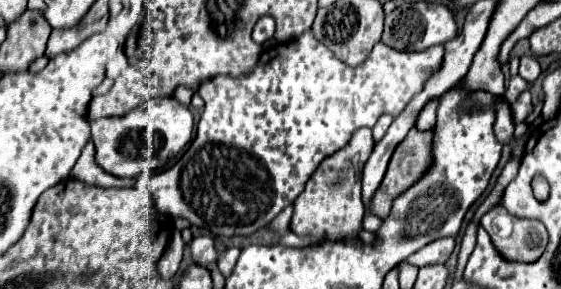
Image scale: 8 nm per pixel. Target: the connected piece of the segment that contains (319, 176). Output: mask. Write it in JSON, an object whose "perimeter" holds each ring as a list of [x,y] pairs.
{"perimeter":[[[360,127],[354,131],[352,139],[346,147],[332,153],[324,159],[316,171],[310,175],[304,191],[294,201],[294,215],[290,227],[298,227],[300,237],[316,237],[312,245],[330,243],[330,235],[340,235],[342,241],[358,241],[358,233],[362,231],[364,219],[364,205],[360,199],[360,179],[362,167],[368,161],[374,149],[372,131],[368,127]]]}

